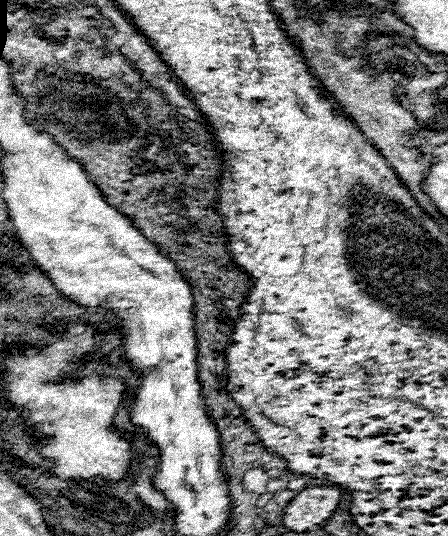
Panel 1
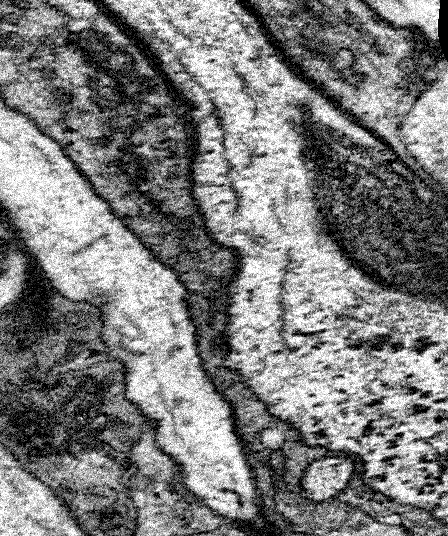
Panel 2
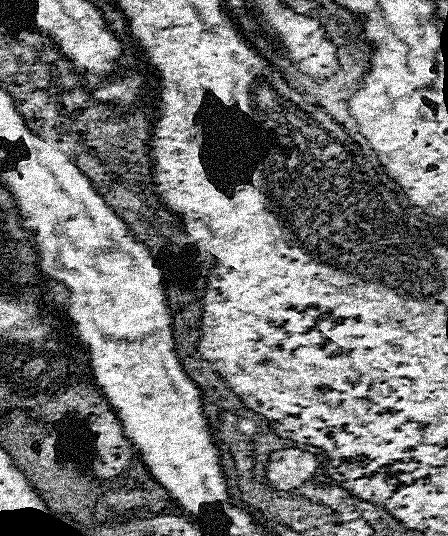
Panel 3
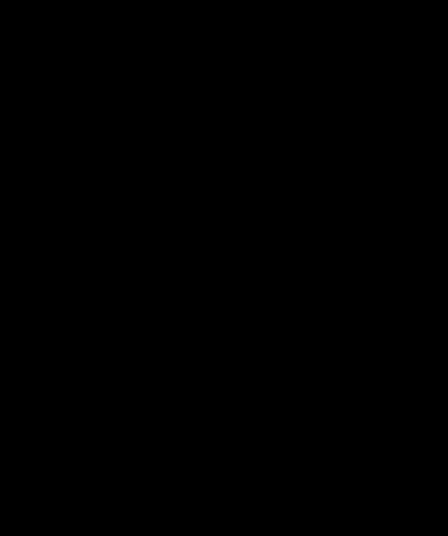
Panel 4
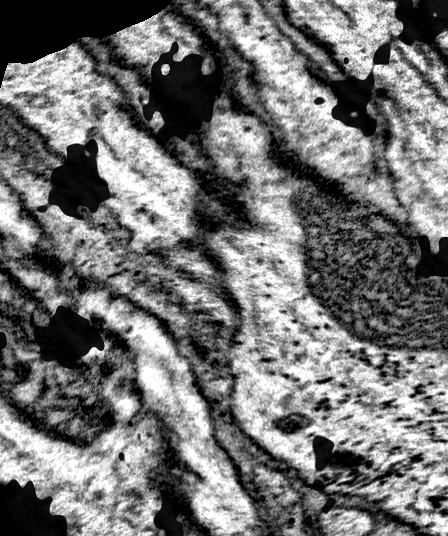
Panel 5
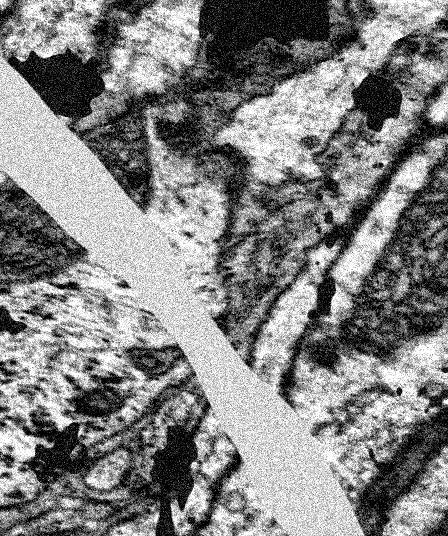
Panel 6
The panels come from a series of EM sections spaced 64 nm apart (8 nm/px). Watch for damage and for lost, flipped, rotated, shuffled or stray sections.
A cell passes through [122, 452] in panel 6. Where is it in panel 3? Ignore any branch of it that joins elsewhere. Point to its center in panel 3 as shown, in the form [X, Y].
[288, 469]

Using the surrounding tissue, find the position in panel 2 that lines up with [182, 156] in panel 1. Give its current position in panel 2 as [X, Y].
[153, 137]

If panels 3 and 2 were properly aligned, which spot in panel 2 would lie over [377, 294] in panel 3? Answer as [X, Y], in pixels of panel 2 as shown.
[433, 315]

